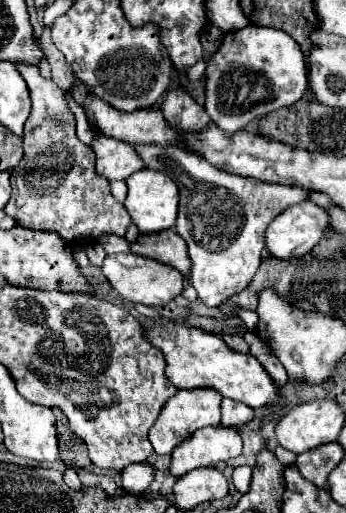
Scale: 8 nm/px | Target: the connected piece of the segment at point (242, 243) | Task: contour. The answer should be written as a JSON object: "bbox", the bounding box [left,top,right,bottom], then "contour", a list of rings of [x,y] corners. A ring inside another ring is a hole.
{"bbox":[135,144,313,308],"contour":[[[135,144],[135,152],[141,154],[147,168],[163,170],[179,186],[181,202],[175,226],[189,246],[193,262],[189,282],[197,290],[199,300],[209,308],[227,304],[231,296],[249,286],[261,264],[261,250],[265,248],[265,230],[269,222],[289,206],[309,200],[313,192],[309,188],[267,184],[225,172],[175,144],[165,148],[159,144]]]}

